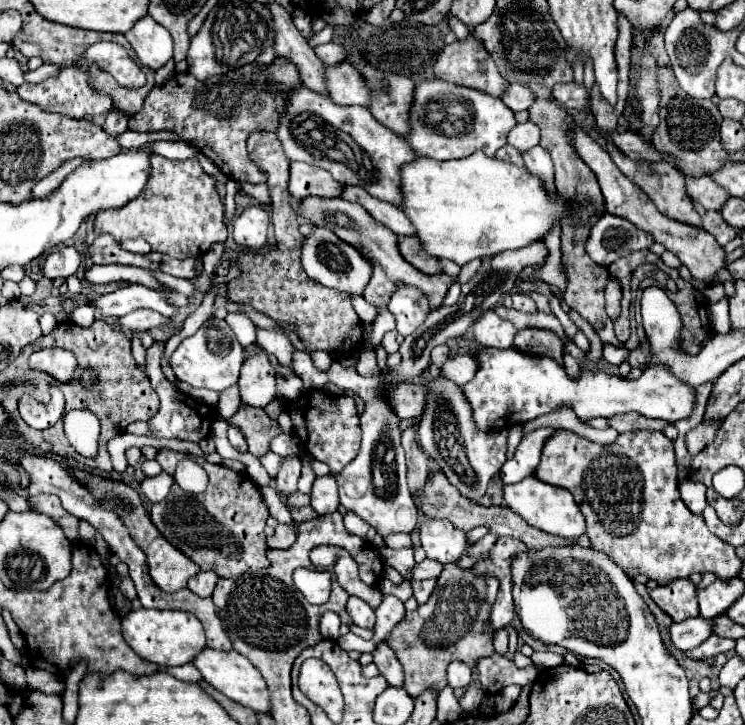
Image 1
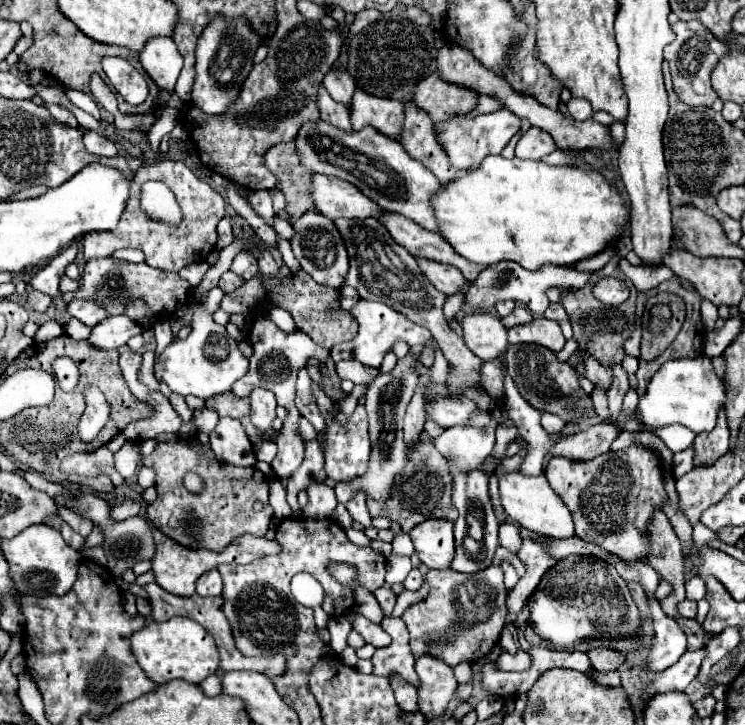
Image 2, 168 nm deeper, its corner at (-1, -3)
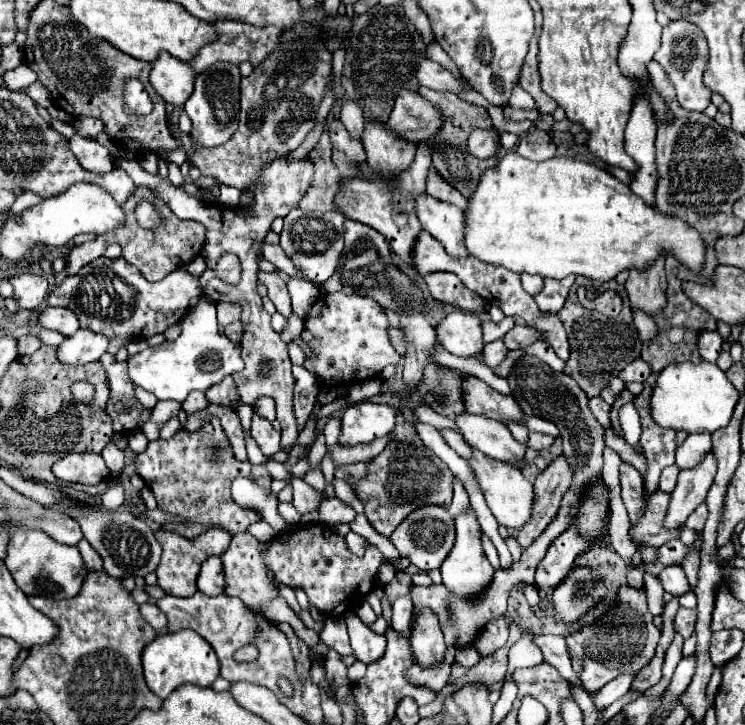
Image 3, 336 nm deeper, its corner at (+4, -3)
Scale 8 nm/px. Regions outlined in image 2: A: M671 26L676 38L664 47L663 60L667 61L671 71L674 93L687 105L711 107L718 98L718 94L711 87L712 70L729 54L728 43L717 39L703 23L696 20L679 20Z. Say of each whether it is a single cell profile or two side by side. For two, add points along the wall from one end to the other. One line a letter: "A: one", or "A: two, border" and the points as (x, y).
A: one

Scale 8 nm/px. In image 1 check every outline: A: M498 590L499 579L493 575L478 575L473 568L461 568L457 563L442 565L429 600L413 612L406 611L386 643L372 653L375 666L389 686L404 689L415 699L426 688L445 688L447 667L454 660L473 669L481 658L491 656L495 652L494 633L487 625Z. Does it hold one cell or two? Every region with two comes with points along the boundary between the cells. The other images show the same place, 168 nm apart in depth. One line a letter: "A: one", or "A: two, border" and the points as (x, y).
A: two, border (385, 643), (393, 650), (402, 668), (403, 688)

